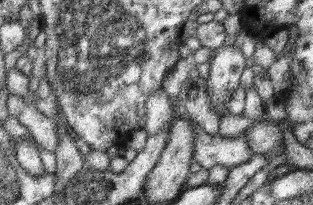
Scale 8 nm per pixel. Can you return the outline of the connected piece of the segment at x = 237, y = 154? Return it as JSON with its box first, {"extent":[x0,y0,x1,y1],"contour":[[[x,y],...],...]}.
{"extent":[194,125,254,170],"contour":[[[199,125],[194,126],[196,135],[196,158],[202,168],[210,170],[213,166],[229,169],[250,161],[254,153],[248,146],[245,135],[238,138],[224,138],[219,134],[207,134]]]}

